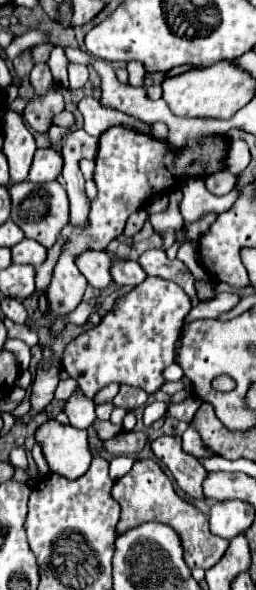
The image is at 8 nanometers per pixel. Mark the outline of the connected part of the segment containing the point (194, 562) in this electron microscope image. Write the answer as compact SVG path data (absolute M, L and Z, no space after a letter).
M151 458L137 460L135 466L131 468L131 472L113 484L111 494L121 504L121 520L117 524L117 532L127 532L129 528L135 528L135 524L143 524L143 522L151 522L151 520L169 524L181 536L181 542L185 548L185 562L189 564L191 570L193 568L209 570L211 566L217 564L217 560L225 554L225 550L229 546L227 540L209 532L207 516L201 514L193 504L189 504L175 492L171 480L163 472L163 468Z

